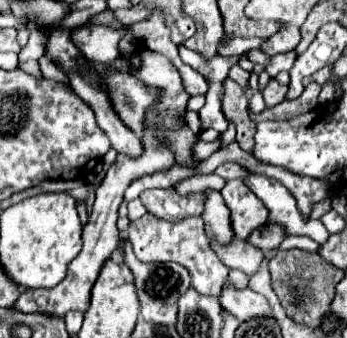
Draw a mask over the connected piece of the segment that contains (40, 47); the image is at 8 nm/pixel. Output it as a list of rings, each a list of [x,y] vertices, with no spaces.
[[[27,42],[27,46],[23,46],[21,52],[19,52],[19,60],[27,60],[27,58],[39,60],[43,54],[45,54],[43,42]]]

